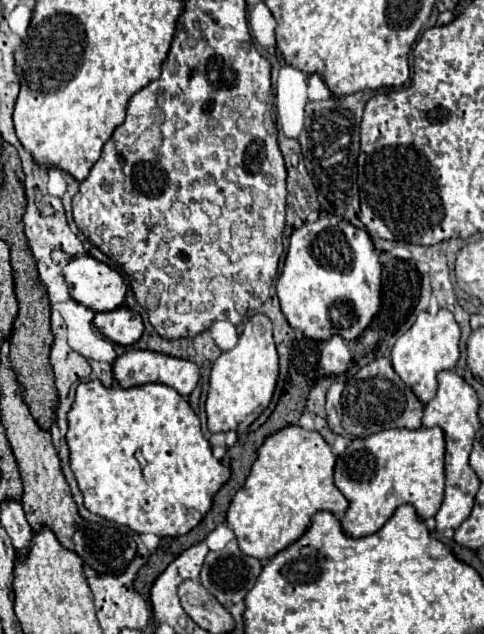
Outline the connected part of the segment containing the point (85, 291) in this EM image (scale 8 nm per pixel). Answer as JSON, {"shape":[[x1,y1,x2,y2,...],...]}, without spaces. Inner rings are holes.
{"shape":[[91,256,73,258,63,270,71,298,95,310,109,312,125,302,127,284,123,276]]}

